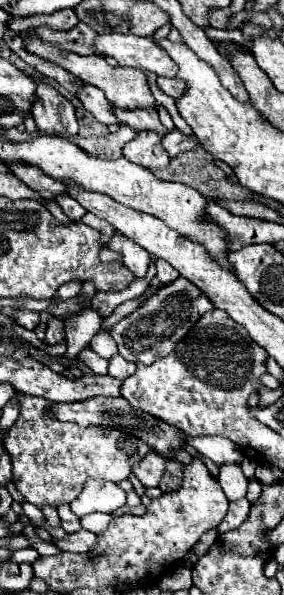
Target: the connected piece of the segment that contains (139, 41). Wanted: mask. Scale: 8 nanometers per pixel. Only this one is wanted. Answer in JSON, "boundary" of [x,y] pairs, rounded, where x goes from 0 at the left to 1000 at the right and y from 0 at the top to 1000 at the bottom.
{"boundary":[[[433,55],[356,59],[335,69],[335,82],[349,92],[384,92],[412,99],[419,109],[532,119],[560,129],[623,126],[623,106],[595,99],[581,82],[560,79],[560,72],[546,72],[532,62],[482,62]]]}

